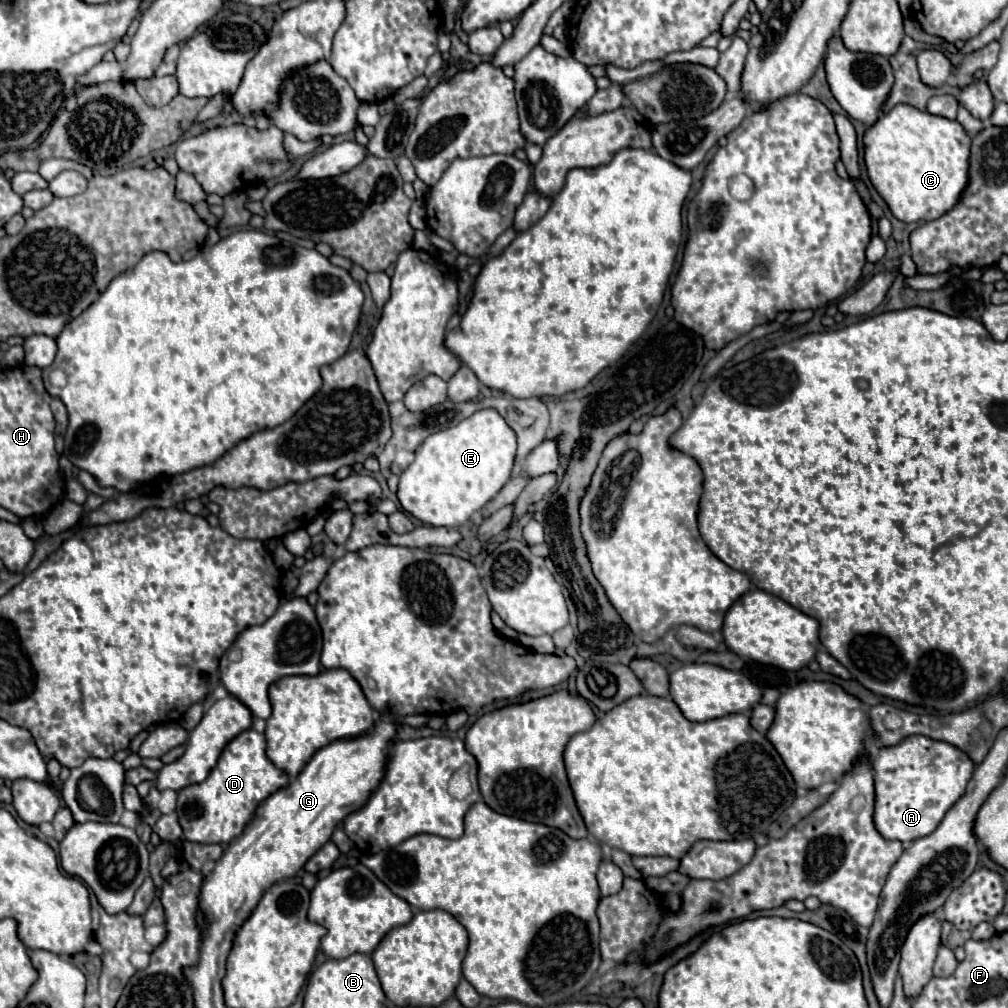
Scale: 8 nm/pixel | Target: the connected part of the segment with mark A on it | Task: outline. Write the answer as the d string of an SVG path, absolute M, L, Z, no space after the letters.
M910 736L902 744L882 748L874 760L876 808L874 824L886 840L912 842L932 834L944 814L964 796L974 762L966 752L926 736Z

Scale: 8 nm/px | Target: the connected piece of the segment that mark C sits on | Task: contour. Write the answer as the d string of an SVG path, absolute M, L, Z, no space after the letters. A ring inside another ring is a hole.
M898 104L864 134L864 160L878 194L902 222L930 222L946 214L968 186L970 136L958 120Z

